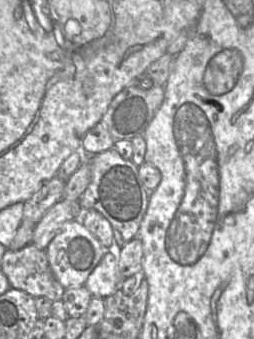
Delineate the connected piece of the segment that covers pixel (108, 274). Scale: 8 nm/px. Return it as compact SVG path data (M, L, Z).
M112 253L103 256L85 283L92 296L106 298L120 289L122 277L118 262L119 258Z

